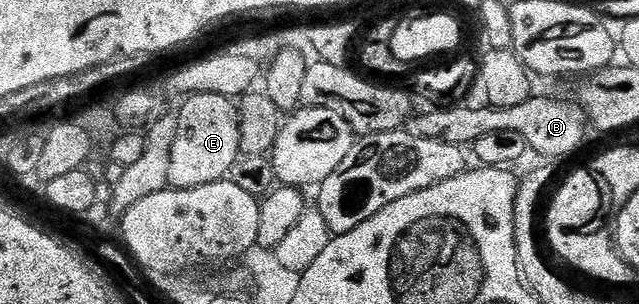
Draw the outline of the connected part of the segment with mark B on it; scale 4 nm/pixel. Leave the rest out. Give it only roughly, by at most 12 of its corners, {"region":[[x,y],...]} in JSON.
{"region":[[533,95],[517,107],[459,103],[420,119],[425,137],[464,147],[521,131],[543,159],[587,137],[587,110]]}

